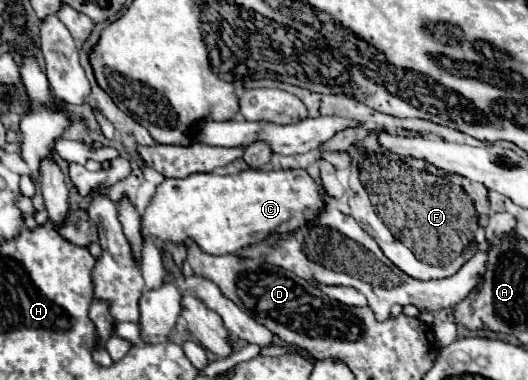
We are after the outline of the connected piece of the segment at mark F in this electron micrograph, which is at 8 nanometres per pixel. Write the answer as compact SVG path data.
M376 134L367 135L362 141L362 148L370 154L366 154L366 158L360 164L355 160L351 161L349 186L343 199L339 200L339 210L352 216L378 242L386 258L408 276L418 280L434 280L434 278L448 278L454 272L458 272L458 268L476 254L476 248L470 246L470 242L474 242L474 226L478 224L478 218L482 228L488 222L488 212L486 212L488 190L482 184L472 182L472 192L474 192L472 196L476 202L474 204L470 194L460 186L460 182L456 182L456 176L452 174L445 176L446 171L429 163L427 164L429 172L416 170L406 162L400 162L396 154L390 154L391 152L383 147L381 147L383 154L380 154Z

